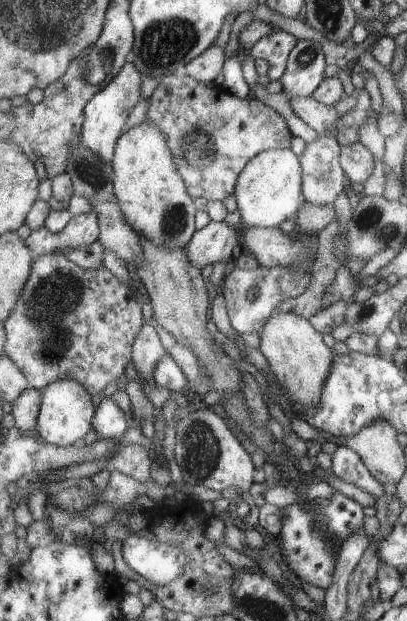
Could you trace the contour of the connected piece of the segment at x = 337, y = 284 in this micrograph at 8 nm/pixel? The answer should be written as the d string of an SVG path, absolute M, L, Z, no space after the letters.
M341 264L339 274L336 274L333 283L327 286L322 308L327 308L339 300L351 302L356 299L359 287L374 287L377 283L377 278L373 278L373 276L361 278L359 272L351 274L349 268Z

